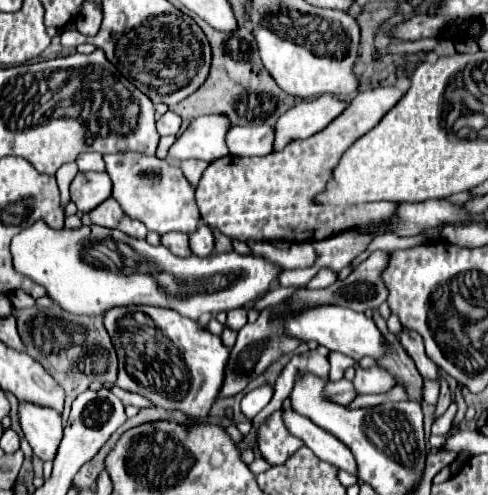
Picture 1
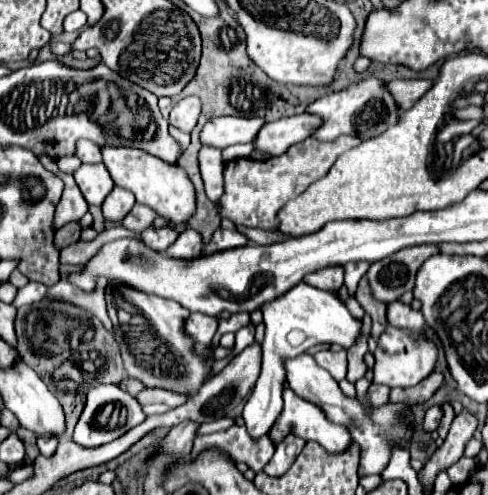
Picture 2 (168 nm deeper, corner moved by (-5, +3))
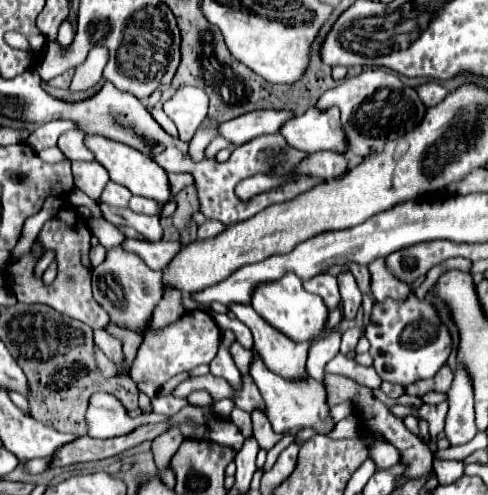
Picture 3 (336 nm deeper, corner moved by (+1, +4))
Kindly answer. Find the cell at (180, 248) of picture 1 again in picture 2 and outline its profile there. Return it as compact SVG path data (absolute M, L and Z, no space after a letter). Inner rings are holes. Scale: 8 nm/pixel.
M161 227L161 229L145 229L143 231L143 241L147 245L151 245L151 249L155 251L167 251L175 241L177 241L179 233L173 227Z

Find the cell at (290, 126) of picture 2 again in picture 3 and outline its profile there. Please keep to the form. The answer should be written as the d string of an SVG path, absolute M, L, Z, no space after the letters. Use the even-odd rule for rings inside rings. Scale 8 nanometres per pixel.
M313 106L305 114L285 122L279 132L285 136L285 140L289 140L289 144L305 152L329 150L343 156L349 152L347 134L341 126L339 110L335 106L327 110Z

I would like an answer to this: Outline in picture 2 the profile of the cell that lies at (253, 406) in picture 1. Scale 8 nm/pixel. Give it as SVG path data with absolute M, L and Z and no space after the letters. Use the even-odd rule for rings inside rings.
M303 281L295 285L293 289L289 289L283 297L277 297L275 301L265 303L261 311L263 311L263 323L265 323L263 369L243 409L245 427L251 437L265 435L273 427L273 423L277 421L283 409L281 393L285 387L285 361L287 359L293 359L315 345L337 343L343 349L351 349L363 335L361 319L355 319L337 297L333 297L329 291L315 289Z

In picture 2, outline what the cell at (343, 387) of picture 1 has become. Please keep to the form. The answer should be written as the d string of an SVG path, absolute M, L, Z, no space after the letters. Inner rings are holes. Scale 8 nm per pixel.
M371 383L371 387L367 389L367 401L375 407L375 405L383 405L383 403L387 403L387 399L389 399L389 387L385 387L385 385L377 385L377 383Z

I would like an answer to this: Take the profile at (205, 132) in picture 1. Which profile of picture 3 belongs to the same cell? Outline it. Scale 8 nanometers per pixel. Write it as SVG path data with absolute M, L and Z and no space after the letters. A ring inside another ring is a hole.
M255 110L245 116L223 122L219 126L219 134L231 140L235 146L241 146L257 136L275 134L289 118L293 118L291 110Z

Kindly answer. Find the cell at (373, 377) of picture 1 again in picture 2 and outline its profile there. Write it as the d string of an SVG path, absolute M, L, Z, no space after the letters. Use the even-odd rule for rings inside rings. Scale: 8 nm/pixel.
M389 325L387 331L379 337L379 343L373 355L375 355L373 383L381 383L387 387L413 387L433 371L433 365L437 359L437 347L427 337L427 333L423 333L423 337L415 341L411 333L403 333L401 329L395 329Z

